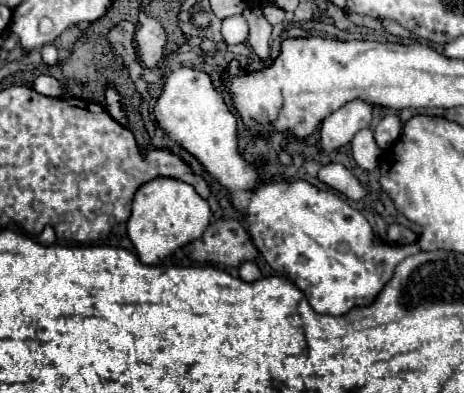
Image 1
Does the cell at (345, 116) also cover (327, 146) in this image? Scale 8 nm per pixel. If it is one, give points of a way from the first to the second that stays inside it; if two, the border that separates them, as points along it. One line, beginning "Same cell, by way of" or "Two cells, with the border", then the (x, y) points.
Same cell, by way of (325, 138)

